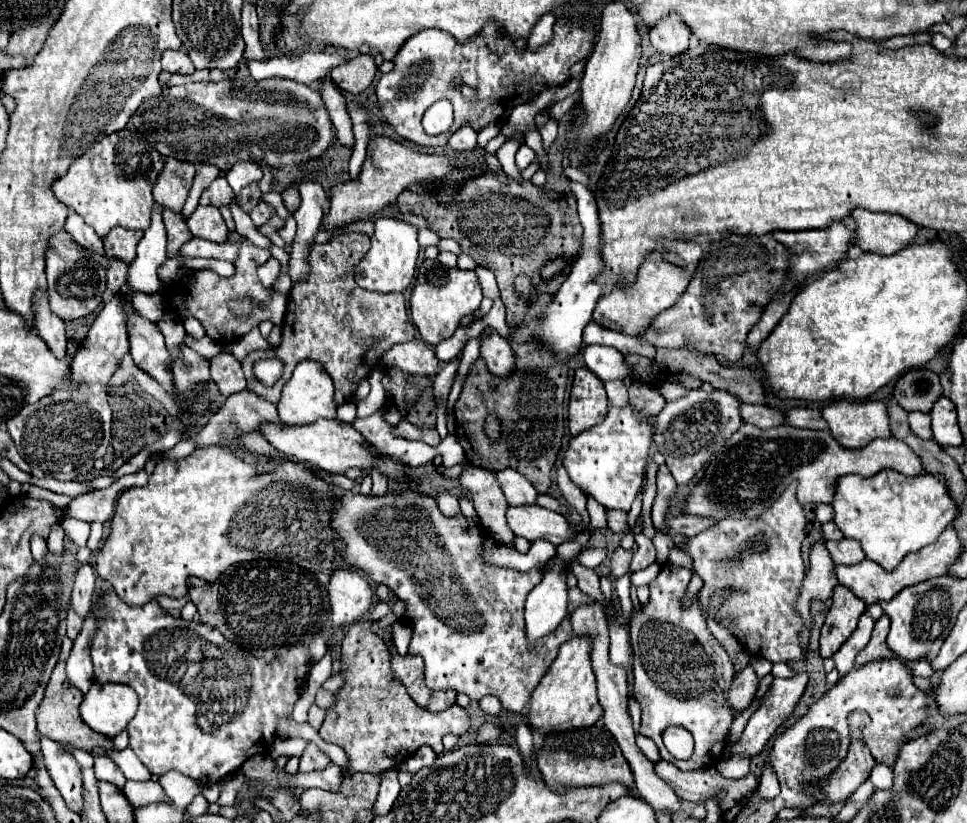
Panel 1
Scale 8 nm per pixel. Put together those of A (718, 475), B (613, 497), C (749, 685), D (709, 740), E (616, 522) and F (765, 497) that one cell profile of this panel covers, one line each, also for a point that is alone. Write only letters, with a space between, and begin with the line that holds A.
A F
B
C
D
E

